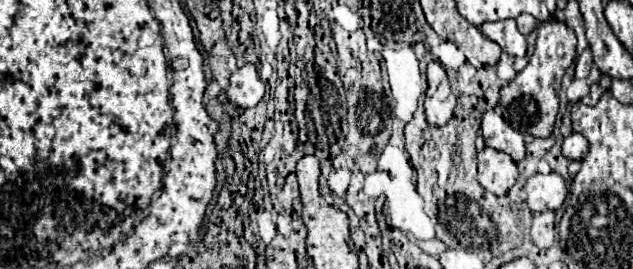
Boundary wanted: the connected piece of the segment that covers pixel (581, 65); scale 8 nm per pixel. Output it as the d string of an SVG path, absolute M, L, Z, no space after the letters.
M586 47L576 61L576 77L588 77L590 67L592 67L592 51L590 51L590 47Z

